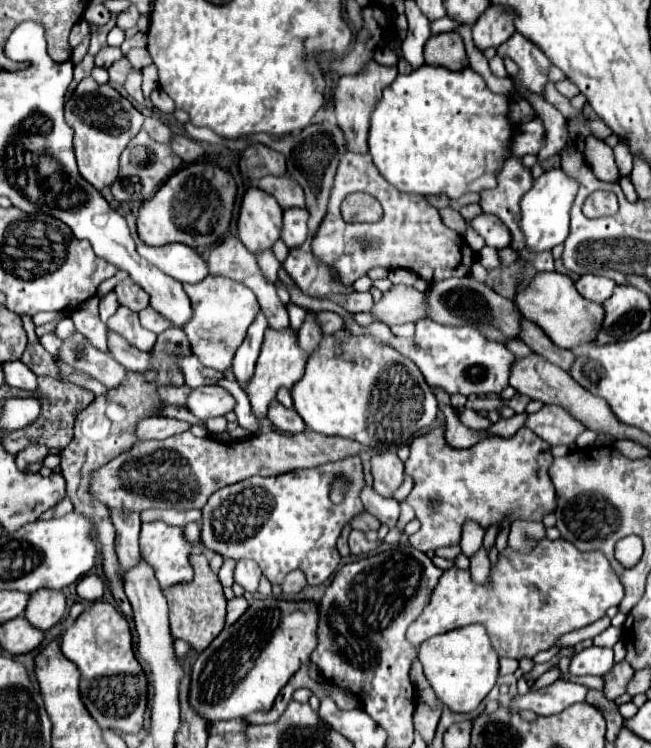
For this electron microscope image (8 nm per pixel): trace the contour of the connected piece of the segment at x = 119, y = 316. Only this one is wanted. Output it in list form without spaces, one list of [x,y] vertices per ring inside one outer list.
[[[119,306],[117,314],[113,314],[113,318],[109,318],[107,326],[109,326],[113,332],[121,334],[129,344],[137,346],[137,348],[143,350],[143,352],[149,352],[149,350],[155,346],[157,336],[155,336],[153,332],[145,330],[145,328],[139,324],[137,312],[129,310],[127,306]]]

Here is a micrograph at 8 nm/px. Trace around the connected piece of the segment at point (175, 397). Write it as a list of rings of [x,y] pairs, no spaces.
[[[185,384],[180,387],[165,386],[159,389],[159,396],[167,405],[184,407],[191,391],[192,389]]]

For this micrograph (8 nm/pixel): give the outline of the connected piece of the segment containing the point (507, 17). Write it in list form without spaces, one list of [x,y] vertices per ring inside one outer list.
[[[489,6],[481,18],[473,24],[473,42],[479,50],[485,50],[489,46],[497,48],[501,46],[513,32],[513,18],[515,14],[507,8]]]

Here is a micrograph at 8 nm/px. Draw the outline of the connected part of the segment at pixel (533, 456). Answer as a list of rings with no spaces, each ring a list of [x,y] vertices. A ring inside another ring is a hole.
[[[446,426],[429,428],[425,434],[413,438],[411,442],[411,454],[405,462],[405,472],[413,478],[413,490],[407,496],[407,504],[415,510],[417,520],[421,522],[419,532],[409,536],[409,542],[421,550],[437,550],[441,546],[455,546],[461,540],[463,524],[465,522],[477,522],[483,530],[489,526],[499,526],[503,528],[503,520],[509,518],[509,522],[515,520],[543,520],[549,512],[557,508],[557,496],[555,488],[549,478],[549,466],[553,464],[551,456],[551,446],[541,440],[537,434],[533,434],[529,428],[521,428],[515,436],[511,438],[501,438],[501,436],[487,436],[479,440],[475,446],[469,450],[453,450],[445,442]],[[431,502],[437,504],[435,510],[431,510]]]

